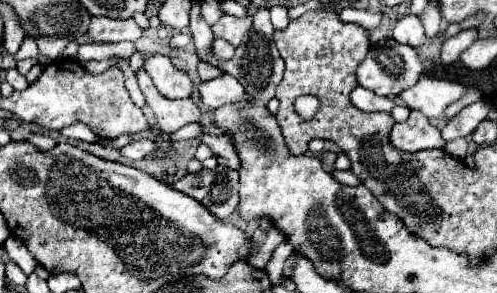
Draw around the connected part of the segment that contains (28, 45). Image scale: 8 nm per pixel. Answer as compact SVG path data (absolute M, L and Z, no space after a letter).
M24 36L22 46L20 46L18 54L16 54L16 60L24 60L28 58L34 58L42 67L46 67L49 64L48 60L41 60L41 54L39 53L38 48L36 48L36 40L34 40L34 36Z

